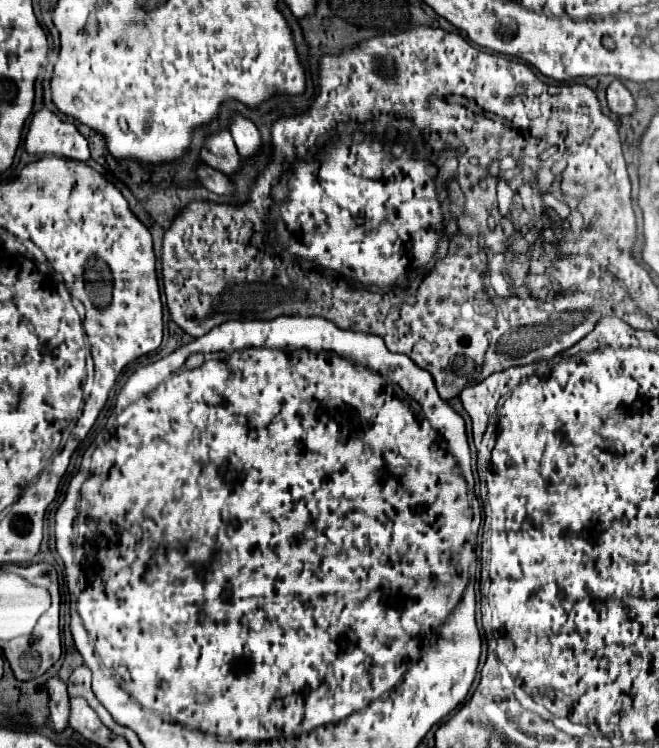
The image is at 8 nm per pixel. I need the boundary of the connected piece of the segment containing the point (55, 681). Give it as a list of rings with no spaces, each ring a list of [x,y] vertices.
[[[51,676],[45,682],[45,690],[49,694],[49,710],[51,710],[51,720],[55,724],[55,730],[63,732],[67,728],[67,710],[69,710],[67,686],[59,676]]]

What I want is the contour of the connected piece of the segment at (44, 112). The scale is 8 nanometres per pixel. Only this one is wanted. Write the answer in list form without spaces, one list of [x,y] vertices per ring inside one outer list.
[[[47,106],[33,114],[29,132],[25,136],[25,150],[29,154],[61,154],[63,158],[71,160],[89,158],[85,136]]]

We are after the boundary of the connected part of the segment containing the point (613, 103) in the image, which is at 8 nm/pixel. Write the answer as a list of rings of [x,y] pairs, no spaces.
[[[613,80],[607,88],[607,102],[609,102],[609,108],[611,112],[615,114],[631,114],[635,104],[633,104],[633,96],[629,94],[629,90],[619,82],[619,80]]]

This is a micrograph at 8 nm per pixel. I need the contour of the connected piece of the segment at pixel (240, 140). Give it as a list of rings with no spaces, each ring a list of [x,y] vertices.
[[[241,114],[231,116],[229,132],[231,132],[241,156],[253,156],[253,154],[259,152],[261,136],[259,136],[255,124],[249,118],[243,118]]]

